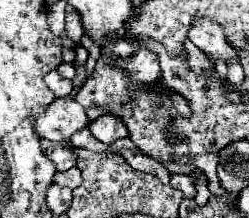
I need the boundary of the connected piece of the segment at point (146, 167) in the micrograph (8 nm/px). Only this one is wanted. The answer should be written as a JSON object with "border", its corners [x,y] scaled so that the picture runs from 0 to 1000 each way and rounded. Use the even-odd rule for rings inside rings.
{"border":[[[486,683],[478,702],[518,739],[518,757],[526,757],[534,775],[550,775],[550,784],[590,784],[590,794],[622,803],[622,812],[631,812],[647,839],[663,839],[663,849],[687,830],[687,794],[679,794],[647,748],[614,739],[606,720],[566,711],[566,702],[518,702],[510,683]]]}

